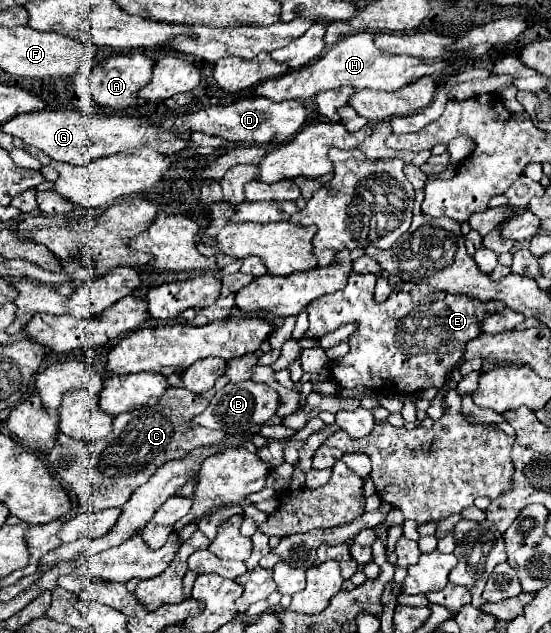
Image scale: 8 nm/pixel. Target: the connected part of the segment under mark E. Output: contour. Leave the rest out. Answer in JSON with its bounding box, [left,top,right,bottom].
[308,272,496,394]

